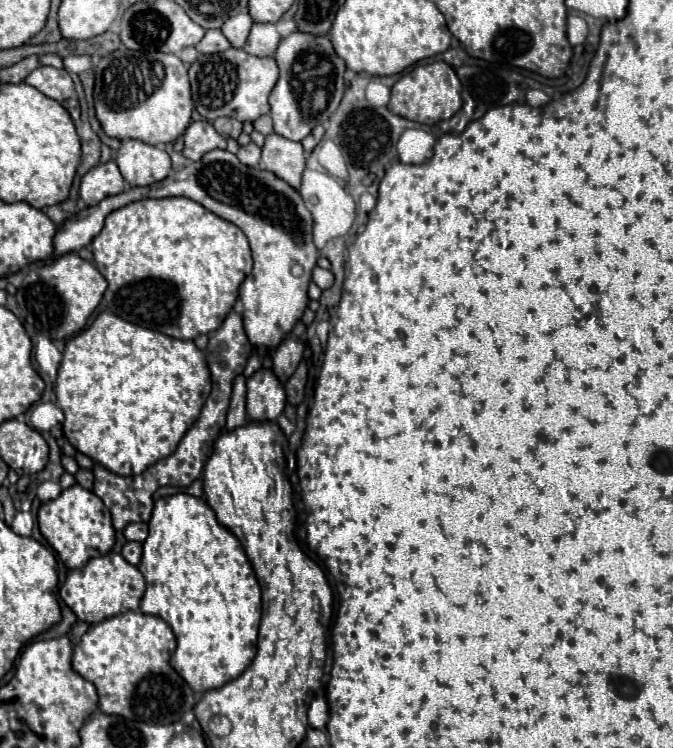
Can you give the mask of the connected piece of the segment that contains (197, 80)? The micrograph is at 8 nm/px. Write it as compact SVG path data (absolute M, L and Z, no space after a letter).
M228 48L220 54L200 54L188 74L194 106L208 122L214 122L220 116L230 116L240 122L254 122L258 116L270 112L268 96L278 80L278 66L272 56L250 56L240 48Z

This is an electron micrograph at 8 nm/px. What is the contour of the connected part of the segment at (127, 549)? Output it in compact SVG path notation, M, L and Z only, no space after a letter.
M126 542L124 548L122 548L122 556L124 556L130 564L138 566L140 556L142 556L142 544L140 544L140 542Z

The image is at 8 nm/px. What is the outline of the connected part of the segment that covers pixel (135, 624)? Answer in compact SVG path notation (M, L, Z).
M124 612L88 628L82 640L74 646L72 668L96 686L98 706L104 714L168 724L182 720L180 716L196 704L192 688L168 662L174 650L174 632L160 616Z

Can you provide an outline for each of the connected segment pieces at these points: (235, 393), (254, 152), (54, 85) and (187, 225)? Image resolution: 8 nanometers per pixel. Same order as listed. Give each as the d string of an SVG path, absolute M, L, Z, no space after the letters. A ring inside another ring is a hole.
M240 374L234 380L234 390L232 390L232 402L228 410L228 420L226 428L234 430L236 426L244 426L248 422L246 416L246 378Z
M250 142L250 144L246 144L246 146L240 146L240 150L238 150L238 160L240 162L244 162L246 166L260 166L260 146L256 146L254 142Z
M40 66L24 82L34 86L48 98L54 98L56 102L64 102L74 96L74 82L64 68L58 70L52 66Z
M182 196L144 198L114 210L108 214L102 232L92 240L92 254L96 268L108 280L104 300L110 312L132 324L160 330L180 340L194 340L198 334L220 328L238 298L238 286L253 268L244 232L198 202Z

